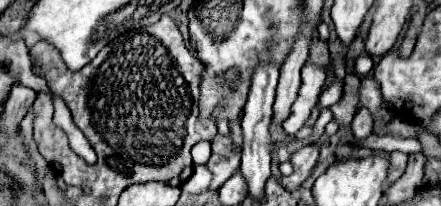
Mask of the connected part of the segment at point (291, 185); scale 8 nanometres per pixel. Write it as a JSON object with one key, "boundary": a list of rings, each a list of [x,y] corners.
{"boundary":[[[310,144],[310,146],[304,146],[304,148],[296,150],[290,156],[290,164],[294,166],[294,172],[290,176],[280,178],[282,186],[286,190],[296,190],[312,174],[312,168],[316,166],[316,160],[318,160],[318,146]]]}

